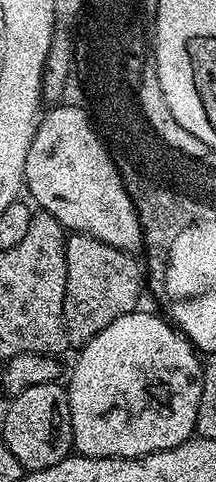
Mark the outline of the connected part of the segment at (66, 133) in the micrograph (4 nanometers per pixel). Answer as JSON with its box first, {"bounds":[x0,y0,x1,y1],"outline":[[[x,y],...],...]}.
{"bounds":[24,103,143,254],"outline":[[[65,103],[50,107],[53,109],[50,112],[48,109],[38,123],[37,132],[27,150],[24,187],[33,195],[32,203],[40,211],[54,216],[70,233],[94,236],[99,242],[107,242],[107,246],[115,246],[130,254],[136,253],[143,244],[141,223],[117,168],[113,165],[113,158],[109,155],[104,140],[98,136],[97,128],[90,122],[86,109]]]}

